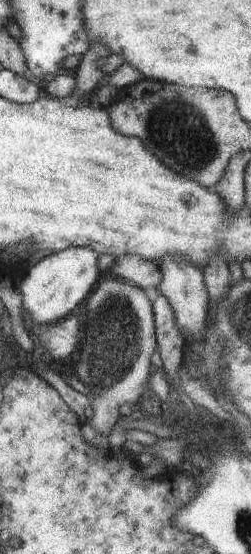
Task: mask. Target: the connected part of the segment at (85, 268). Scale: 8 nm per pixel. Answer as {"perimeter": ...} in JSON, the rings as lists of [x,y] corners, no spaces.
{"perimeter":[[[68,247],[47,255],[32,266],[21,279],[22,307],[32,317],[33,327],[63,320],[89,296],[103,277],[97,267],[99,254],[90,247]]]}

